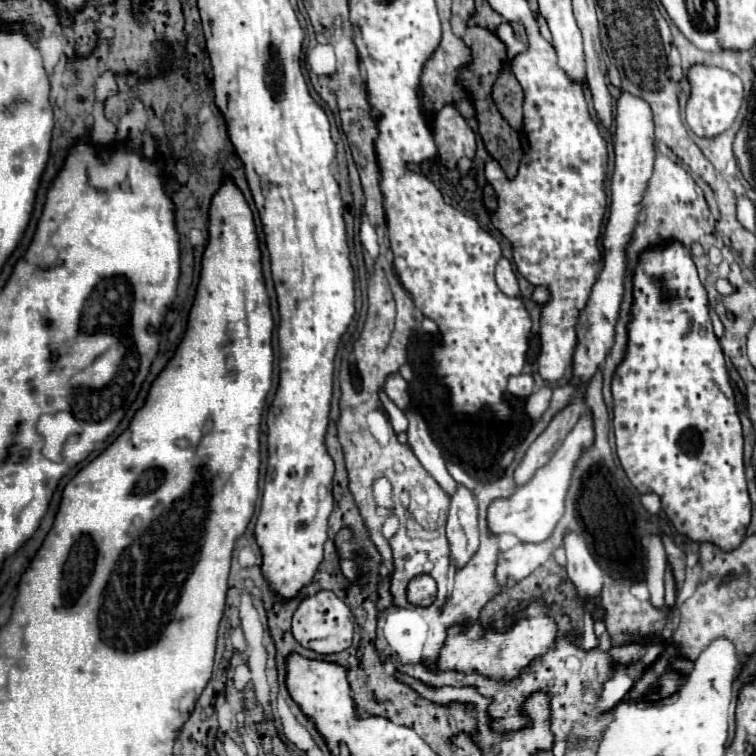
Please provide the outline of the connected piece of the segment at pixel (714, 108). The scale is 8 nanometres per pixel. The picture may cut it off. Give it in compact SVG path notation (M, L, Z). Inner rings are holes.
M695 65L689 71L689 83L691 83L691 95L689 95L687 109L685 109L689 127L701 137L715 137L715 135L723 133L725 129L729 129L733 119L737 117L737 111L743 101L741 79L733 73L729 73L727 69Z

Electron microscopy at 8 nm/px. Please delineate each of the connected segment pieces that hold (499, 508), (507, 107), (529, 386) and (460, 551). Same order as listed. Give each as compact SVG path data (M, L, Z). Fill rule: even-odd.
M585 413L579 423L569 431L567 439L563 441L563 445L559 447L559 451L549 459L549 463L545 467L541 467L533 479L519 487L513 495L509 497L501 497L495 499L489 509L487 509L487 527L493 535L503 535L503 533L511 533L521 541L529 541L529 543L539 543L545 541L557 521L563 515L563 501L565 501L565 493L571 481L571 471L575 461L579 459L579 455L593 443L593 423L591 423L591 415Z
M507 63L503 65L499 79L493 85L493 99L509 125L519 131L523 125L523 89Z
M521 373L521 375L513 375L513 377L509 377L507 391L509 391L511 395L517 395L517 397L529 397L529 395L533 393L533 387L535 387L533 377Z
M457 485L451 495L447 539L451 545L451 559L455 567L463 567L479 547L477 527L477 499L465 485Z

